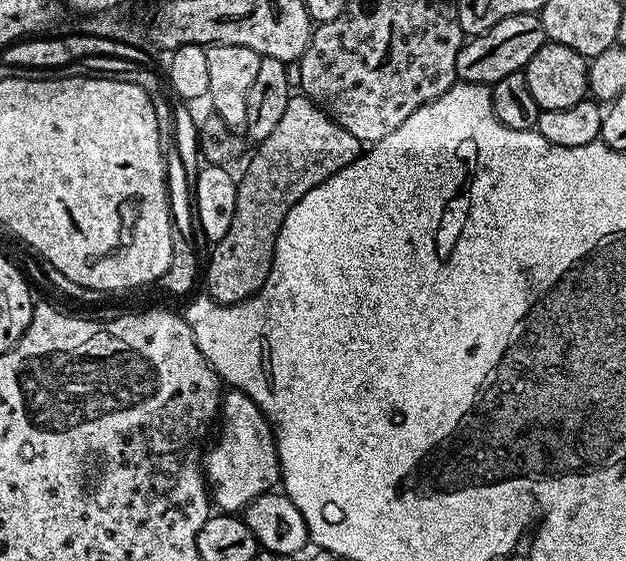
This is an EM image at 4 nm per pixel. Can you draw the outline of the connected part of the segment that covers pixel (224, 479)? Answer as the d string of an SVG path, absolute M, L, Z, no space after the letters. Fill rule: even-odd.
M241 389L225 392L218 413L220 442L209 453L207 450L202 468L215 508L232 515L244 510L262 494L273 492L277 488L280 481L280 460L276 458L276 435L272 425L258 403L250 399L250 395Z

